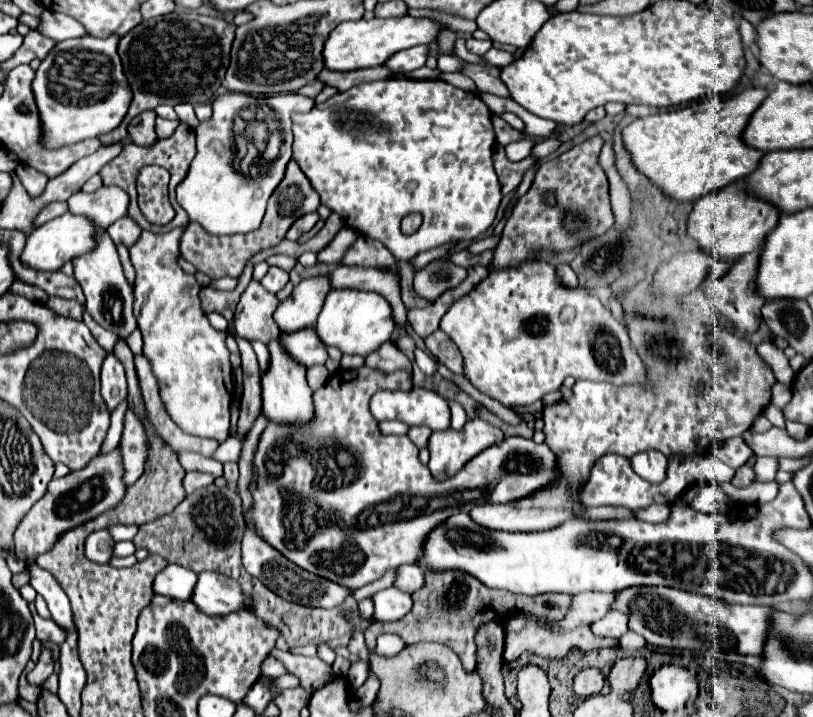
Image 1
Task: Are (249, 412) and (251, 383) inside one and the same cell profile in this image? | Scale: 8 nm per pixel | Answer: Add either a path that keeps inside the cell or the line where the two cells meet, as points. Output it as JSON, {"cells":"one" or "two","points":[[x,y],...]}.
{"cells":"one","points":[[253,398]]}

